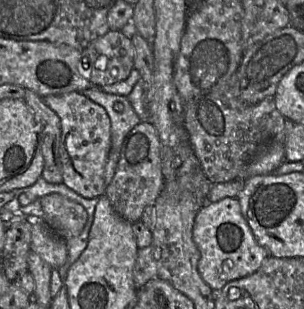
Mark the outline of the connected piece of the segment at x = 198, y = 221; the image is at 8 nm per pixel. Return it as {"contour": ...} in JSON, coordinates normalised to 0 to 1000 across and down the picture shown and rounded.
{"contour":[[[734,641],[671,660],[638,709],[632,770],[658,819],[651,880],[701,942],[724,942],[750,913],[826,890],[885,825],[845,786],[780,641]]]}

